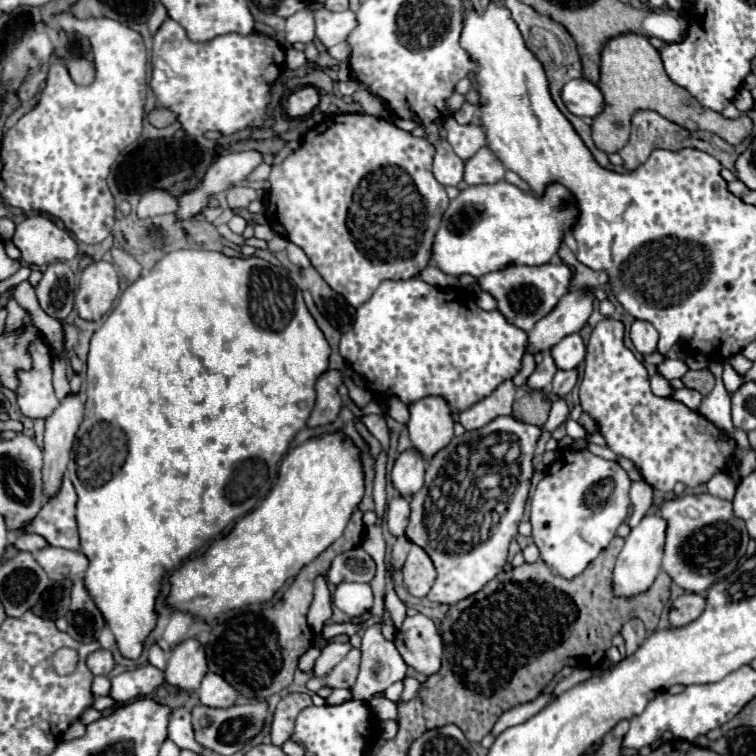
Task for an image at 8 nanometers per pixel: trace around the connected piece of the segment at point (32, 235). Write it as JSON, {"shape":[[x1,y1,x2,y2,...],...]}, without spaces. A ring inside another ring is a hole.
{"shape":[[30,216,14,232,14,244,30,266,44,266,54,260,72,260,78,252,74,238,50,218]]}

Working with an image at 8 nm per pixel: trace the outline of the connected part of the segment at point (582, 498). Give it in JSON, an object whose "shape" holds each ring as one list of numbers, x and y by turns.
{"shape":[[566,450,562,456,546,470,546,476,536,486,536,492,530,500,530,522,532,522,532,540,540,550,540,558,564,578,578,576,588,562,592,562,616,536,616,528,626,520,630,506,630,478,626,470,612,460,604,460,590,450]]}

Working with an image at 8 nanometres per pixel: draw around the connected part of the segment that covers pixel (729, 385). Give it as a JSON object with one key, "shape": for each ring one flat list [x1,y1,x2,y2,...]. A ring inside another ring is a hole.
{"shape":[[724,364,724,386,726,386,726,390,734,392,740,384,742,384,742,378,728,364]]}

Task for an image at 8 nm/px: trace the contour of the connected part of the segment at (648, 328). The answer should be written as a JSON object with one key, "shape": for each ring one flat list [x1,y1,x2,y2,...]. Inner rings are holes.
{"shape":[[646,320,632,322,630,338,640,354,652,354,656,350,656,328]]}

